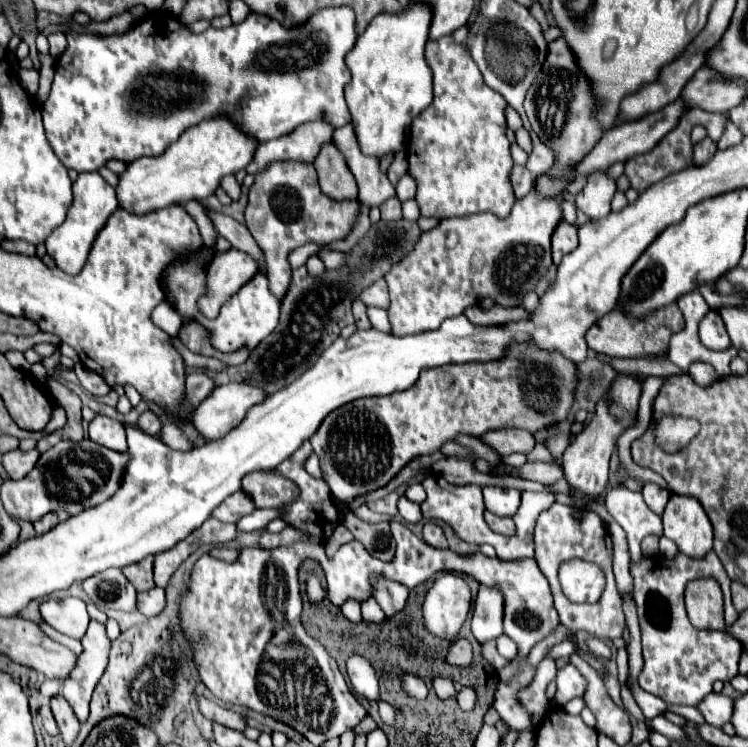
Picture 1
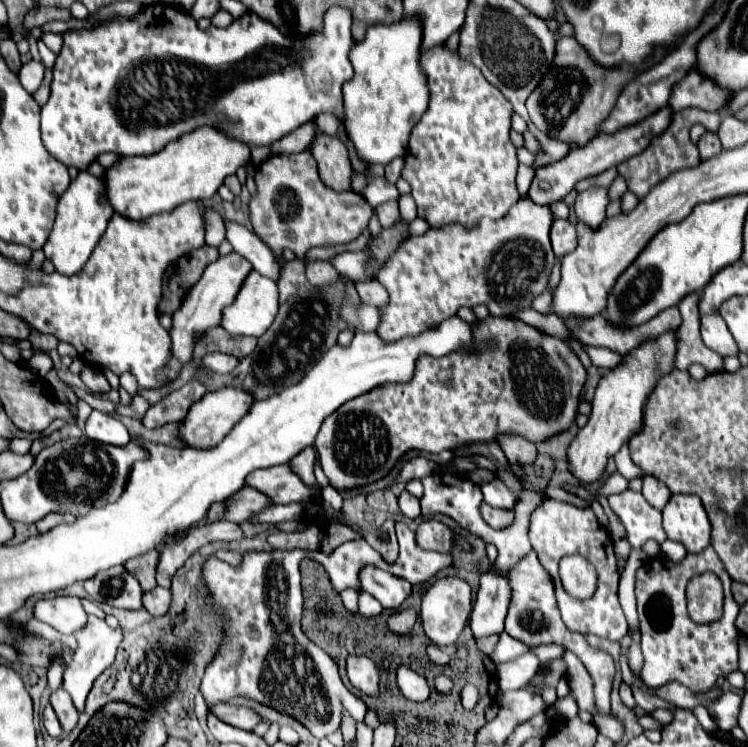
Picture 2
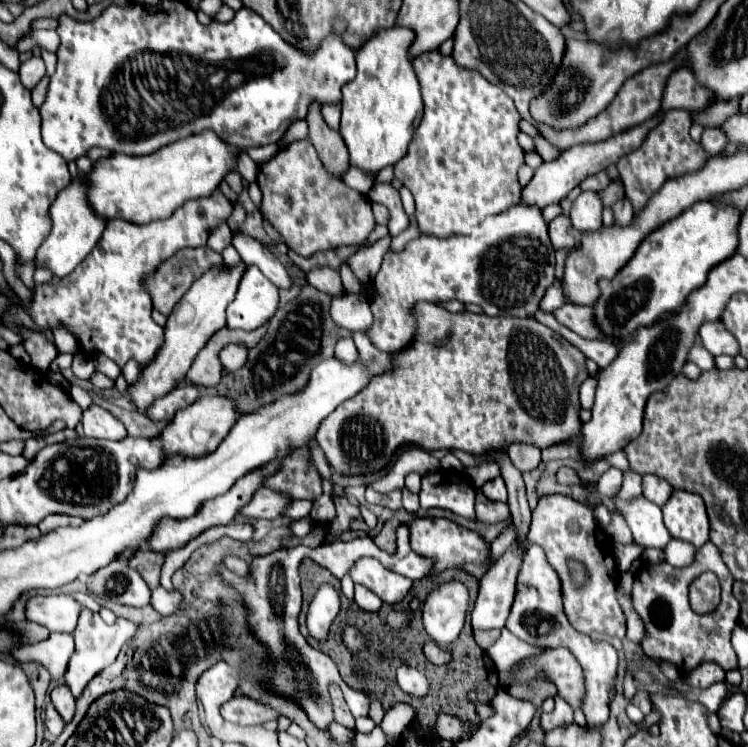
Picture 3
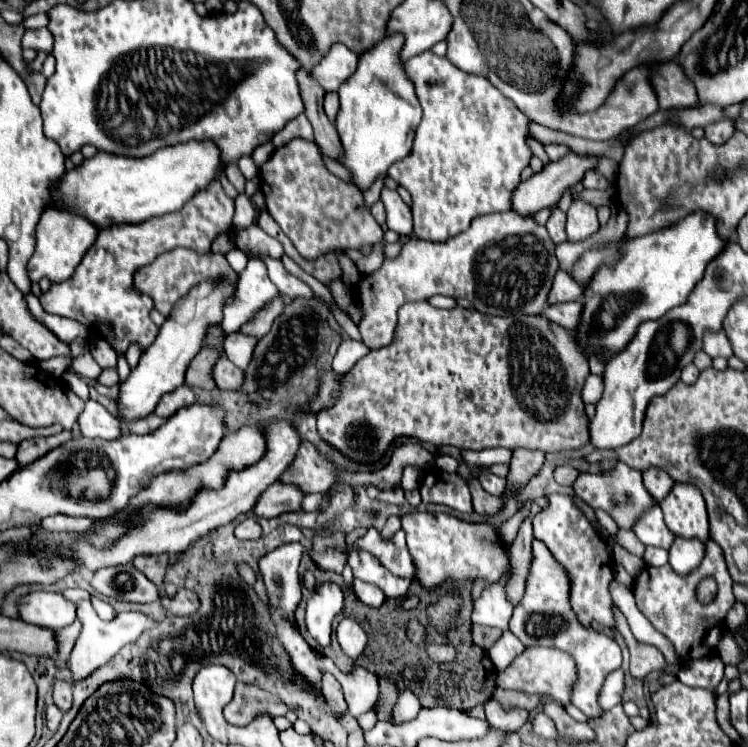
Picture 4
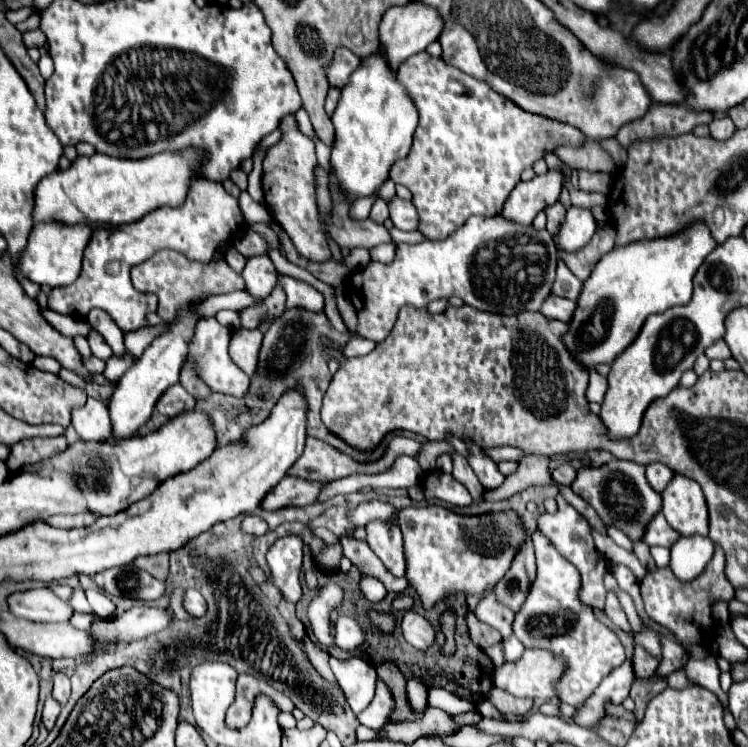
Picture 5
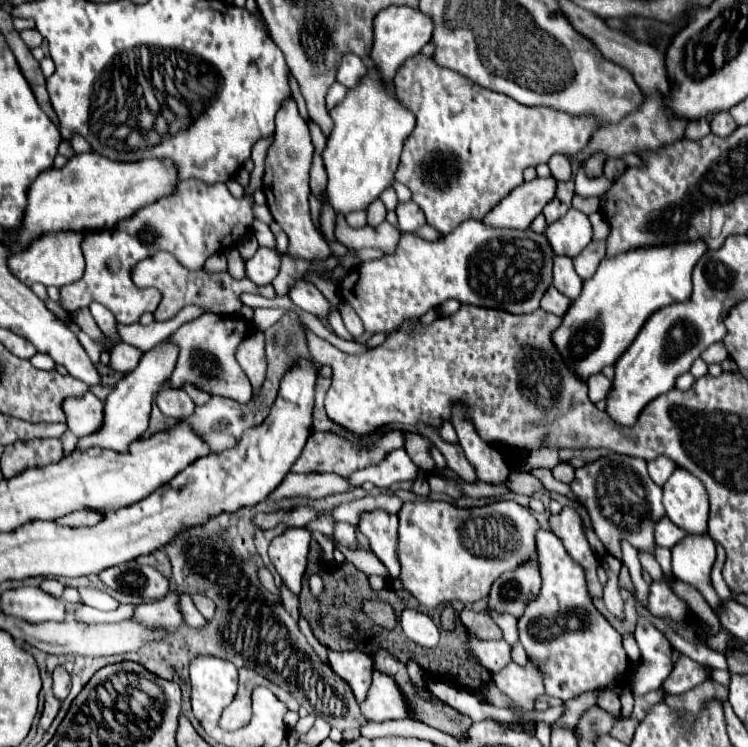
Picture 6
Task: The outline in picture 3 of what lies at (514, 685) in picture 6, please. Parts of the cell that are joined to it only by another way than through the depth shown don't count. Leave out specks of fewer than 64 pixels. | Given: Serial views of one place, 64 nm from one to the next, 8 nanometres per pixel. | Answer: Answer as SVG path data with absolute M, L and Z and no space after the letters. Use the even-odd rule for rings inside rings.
M544 648L540 654L520 660L510 684L530 684L538 678L554 682L554 686L558 686L558 696L562 696L572 708L580 708L580 700L584 696L584 674L572 652L568 652L566 648Z

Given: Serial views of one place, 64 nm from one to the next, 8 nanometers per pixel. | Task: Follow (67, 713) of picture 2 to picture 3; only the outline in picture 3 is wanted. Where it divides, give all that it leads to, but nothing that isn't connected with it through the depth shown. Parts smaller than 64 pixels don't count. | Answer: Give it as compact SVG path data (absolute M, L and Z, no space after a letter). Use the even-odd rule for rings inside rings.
M56 686L50 696L52 696L52 704L60 712L60 716L64 720L70 720L72 712L74 712L74 696L72 696L72 692L66 686Z

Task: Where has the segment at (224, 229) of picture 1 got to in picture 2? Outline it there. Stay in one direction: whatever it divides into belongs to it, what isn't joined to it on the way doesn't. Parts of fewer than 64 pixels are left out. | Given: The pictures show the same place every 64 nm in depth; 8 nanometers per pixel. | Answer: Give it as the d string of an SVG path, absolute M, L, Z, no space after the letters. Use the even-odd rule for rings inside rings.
M226 220L226 240L232 244L234 252L246 258L252 264L252 268L258 270L262 276L274 282L280 280L280 264L274 258L272 250L248 228Z

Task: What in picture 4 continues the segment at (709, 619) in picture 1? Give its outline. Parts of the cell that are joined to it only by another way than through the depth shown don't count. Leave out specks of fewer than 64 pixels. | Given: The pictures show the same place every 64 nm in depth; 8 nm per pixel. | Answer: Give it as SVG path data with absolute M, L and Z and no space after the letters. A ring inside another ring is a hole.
M713 578L702 580L702 584L698 586L698 600L700 602L711 602L717 592L717 584Z

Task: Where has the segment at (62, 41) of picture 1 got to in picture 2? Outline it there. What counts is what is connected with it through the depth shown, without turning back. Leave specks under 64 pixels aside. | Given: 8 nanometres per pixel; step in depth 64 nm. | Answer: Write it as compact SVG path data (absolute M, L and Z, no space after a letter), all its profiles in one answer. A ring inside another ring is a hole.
M44 32L40 40L42 40L54 54L58 54L60 48L62 48L62 36L60 36L60 34L48 34L48 32Z

